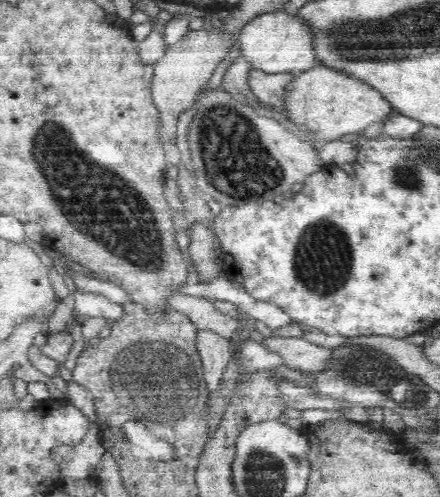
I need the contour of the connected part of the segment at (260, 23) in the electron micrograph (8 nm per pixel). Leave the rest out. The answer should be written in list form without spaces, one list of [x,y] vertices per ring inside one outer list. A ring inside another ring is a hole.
[[[264,12],[248,20],[240,28],[240,55],[250,63],[252,70],[268,74],[297,74],[311,70],[318,64],[311,44],[311,31],[307,30],[293,13]]]

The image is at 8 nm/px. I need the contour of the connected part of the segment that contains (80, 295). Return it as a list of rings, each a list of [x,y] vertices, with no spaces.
[[[76,288],[74,292],[75,304],[73,310],[73,319],[78,322],[84,322],[88,318],[112,318],[116,320],[124,316],[122,305],[110,301],[102,294],[87,292],[84,293]]]

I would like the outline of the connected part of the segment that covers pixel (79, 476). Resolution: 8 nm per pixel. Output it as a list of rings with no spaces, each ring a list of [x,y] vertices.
[[[93,422],[80,444],[54,447],[50,456],[58,465],[62,478],[86,481],[95,478],[96,465],[105,451],[98,425]]]

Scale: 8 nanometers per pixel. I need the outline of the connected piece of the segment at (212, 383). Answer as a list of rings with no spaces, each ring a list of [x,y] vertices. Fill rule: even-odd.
[[[197,329],[195,345],[199,359],[202,360],[206,387],[210,389],[210,392],[220,389],[222,374],[231,359],[231,347],[228,340],[223,340],[217,332],[210,329]]]

